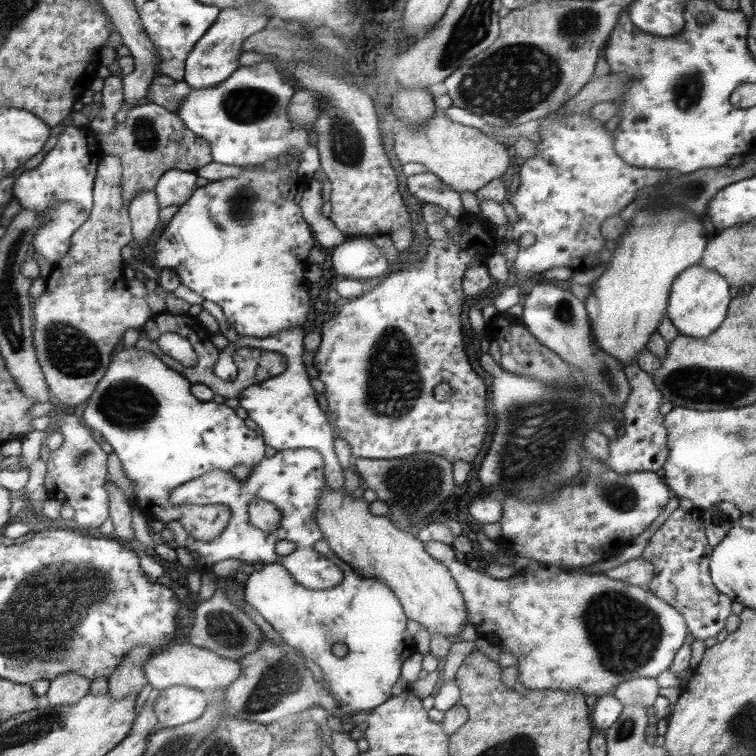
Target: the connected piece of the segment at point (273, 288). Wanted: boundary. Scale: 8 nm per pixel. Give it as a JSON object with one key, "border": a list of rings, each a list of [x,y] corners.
{"border":[[[292,157],[292,161],[288,161],[288,166],[278,165],[274,172],[267,172],[263,170],[255,170],[255,168],[244,168],[237,178],[230,178],[225,180],[218,180],[209,182],[202,188],[197,188],[194,195],[184,205],[180,206],[179,210],[174,214],[174,218],[168,222],[168,226],[161,230],[161,234],[157,234],[152,246],[152,254],[154,254],[153,265],[156,268],[170,268],[179,276],[179,282],[188,287],[192,292],[202,296],[204,301],[216,303],[224,312],[226,320],[230,322],[231,326],[238,334],[243,336],[251,336],[252,338],[268,338],[279,334],[283,330],[291,330],[291,328],[298,328],[306,322],[308,310],[310,310],[310,295],[308,290],[310,286],[304,282],[304,270],[308,270],[308,256],[310,251],[314,248],[314,238],[310,232],[310,226],[302,218],[303,212],[300,212],[298,204],[294,204],[294,196],[304,192],[308,188],[309,178],[298,175],[298,168],[300,166],[300,158]]]}

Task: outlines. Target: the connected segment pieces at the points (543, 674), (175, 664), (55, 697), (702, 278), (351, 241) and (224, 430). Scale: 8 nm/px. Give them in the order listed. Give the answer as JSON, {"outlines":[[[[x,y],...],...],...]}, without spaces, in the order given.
{"outlines":[[[[430,540],[425,543],[426,549],[437,561],[451,571],[451,575],[455,577],[457,584],[465,601],[467,602],[467,609],[469,610],[469,622],[476,626],[476,630],[480,637],[494,643],[498,647],[506,650],[516,658],[518,662],[518,673],[520,674],[520,682],[522,686],[530,690],[542,690],[545,692],[570,692],[572,690],[579,690],[582,695],[594,695],[602,697],[612,695],[615,688],[622,685],[622,683],[638,679],[641,677],[656,679],[662,672],[670,669],[678,650],[686,643],[688,636],[688,629],[686,618],[683,613],[678,612],[667,601],[660,597],[654,596],[648,588],[640,588],[639,586],[632,586],[620,580],[608,578],[604,573],[585,573],[581,574],[574,570],[565,570],[554,565],[544,564],[541,567],[532,569],[530,571],[518,572],[516,575],[507,579],[496,579],[488,573],[481,573],[479,569],[472,569],[467,563],[462,563],[456,559],[454,555],[454,548],[451,545],[444,544],[443,541]]],[[[183,643],[164,648],[164,652],[151,655],[150,659],[144,663],[142,672],[148,683],[156,690],[184,686],[200,689],[210,694],[214,690],[234,684],[236,680],[240,679],[242,668],[233,659],[223,658],[210,650]]],[[[66,673],[51,681],[44,699],[50,707],[74,705],[89,694],[90,685],[91,681],[86,677],[76,673]]],[[[695,265],[682,272],[672,284],[667,317],[676,326],[679,334],[692,338],[707,338],[718,331],[727,318],[731,306],[730,284],[720,273]]],[[[366,237],[348,238],[332,252],[332,266],[338,278],[368,280],[389,271],[387,256]]],[[[135,346],[130,347],[130,349],[122,348],[121,350],[118,350],[115,359],[111,360],[107,375],[100,379],[98,386],[88,399],[83,415],[84,422],[88,424],[92,430],[100,432],[102,437],[104,437],[104,439],[111,444],[114,454],[118,455],[121,465],[123,466],[122,470],[124,471],[125,477],[129,480],[129,482],[131,482],[131,489],[135,494],[135,504],[141,508],[142,514],[148,519],[159,520],[160,522],[163,522],[164,525],[173,521],[180,521],[183,524],[183,527],[187,529],[192,536],[196,537],[196,540],[212,540],[216,534],[202,534],[202,512],[194,510],[194,505],[172,504],[169,500],[169,492],[172,489],[179,487],[181,484],[190,482],[196,478],[200,478],[213,470],[230,472],[234,466],[244,464],[246,468],[250,468],[252,471],[259,466],[261,462],[263,462],[264,450],[266,450],[264,440],[262,440],[260,436],[256,436],[256,432],[254,432],[254,430],[250,430],[250,427],[244,424],[244,420],[240,420],[240,418],[236,416],[236,412],[234,412],[231,407],[228,407],[224,403],[218,404],[215,401],[210,403],[201,401],[199,397],[196,397],[191,392],[191,383],[182,373],[170,369],[155,354],[146,352],[145,350],[140,350]]]]}

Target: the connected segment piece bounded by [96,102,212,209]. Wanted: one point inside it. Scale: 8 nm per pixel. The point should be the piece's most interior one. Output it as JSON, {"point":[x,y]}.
{"point":[152,140]}

